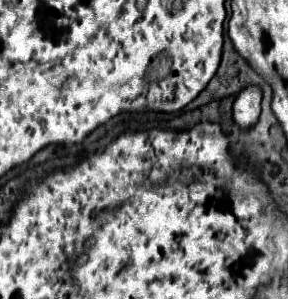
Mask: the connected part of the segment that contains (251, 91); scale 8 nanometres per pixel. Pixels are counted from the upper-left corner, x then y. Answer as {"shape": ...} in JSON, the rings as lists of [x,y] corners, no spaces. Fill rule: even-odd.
{"shape":[[[248,87],[236,95],[232,115],[234,115],[234,121],[240,129],[250,129],[258,123],[260,99],[262,99],[262,93],[258,87]]]}

